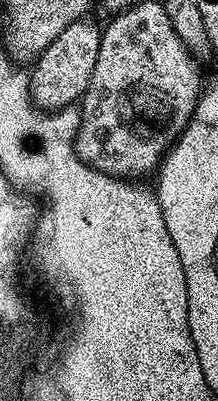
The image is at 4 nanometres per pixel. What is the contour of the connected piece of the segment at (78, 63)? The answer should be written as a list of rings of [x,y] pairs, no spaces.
[[[91,18],[74,20],[47,49],[34,61],[29,72],[31,98],[38,107],[44,110],[69,108],[82,101],[89,86],[89,78],[93,78],[93,66],[97,66],[97,50],[101,50],[101,28]]]

